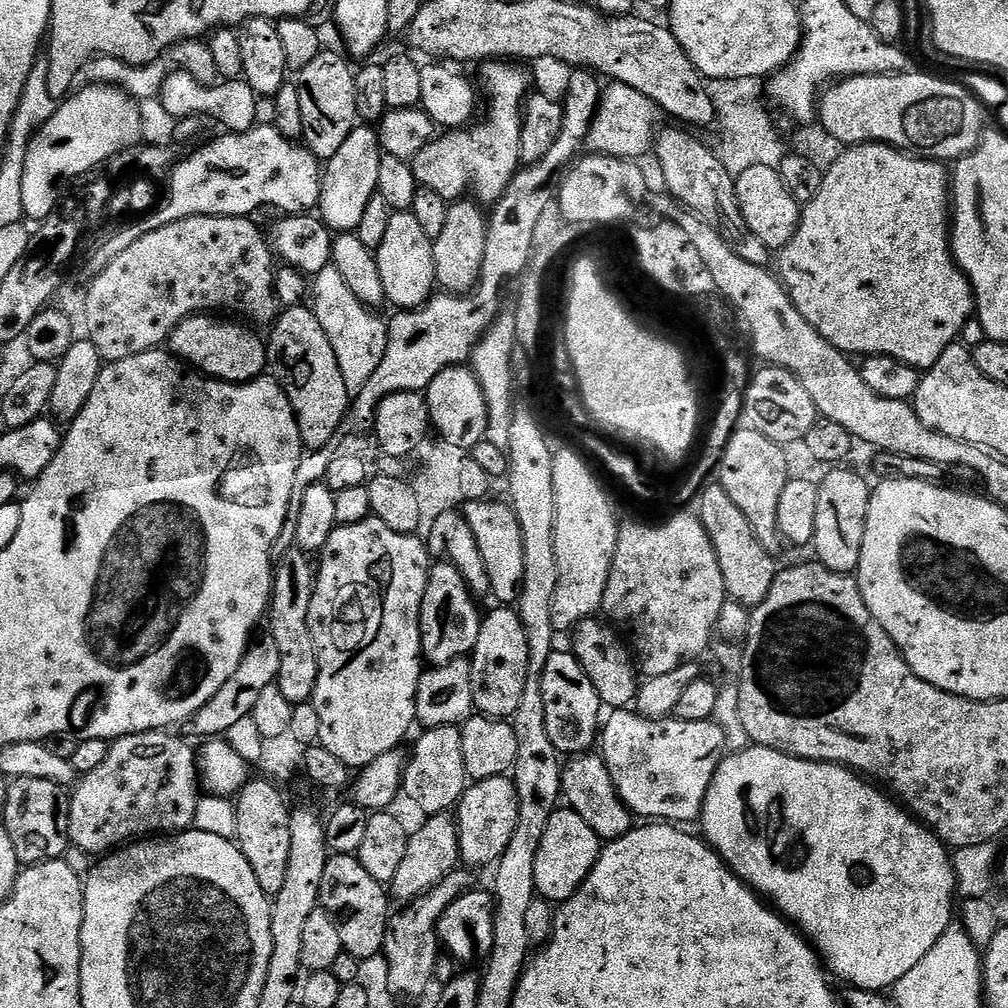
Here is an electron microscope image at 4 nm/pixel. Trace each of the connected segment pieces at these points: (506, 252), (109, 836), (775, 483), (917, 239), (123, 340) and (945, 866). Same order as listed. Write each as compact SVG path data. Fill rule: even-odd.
M576 70L572 73L572 81L569 84L567 96L563 99L564 105L564 125L562 132L542 154L542 158L533 164L524 164L513 176L508 188L500 195L499 200L491 205L490 215L486 223L488 233L486 234L486 254L484 255L484 269L480 271L480 279L473 284L471 289L463 294L436 294L424 301L419 308L409 308L395 313L393 320L387 321L388 341L386 342L385 353L378 363L374 374L357 392L350 404L351 419L356 419L360 424L371 425L376 418L376 407L381 401L392 395L394 392L418 392L423 393L442 374L442 370L464 366L471 361L472 351L476 348L477 341L487 331L489 324L496 319L500 304L500 291L504 288L504 283L513 276L519 277L528 260L531 258L534 245L537 243L536 227L540 224L540 219L544 216L544 211L548 208L548 203L553 203L554 193L558 188L558 181L563 177L566 169L577 159L580 144L587 141L588 131L592 125L592 119L596 113L596 107L600 104L600 94L602 91L602 80L597 73L591 70Z
M139 732L111 741L106 758L79 777L67 801L71 847L108 854L137 838L187 832L193 827L194 810L202 795L198 752L170 733Z
M747 426L736 428L732 437L726 442L718 467L718 482L730 499L746 514L758 542L766 546L773 554L779 553L782 537L778 526L778 498L786 490L790 473L788 473L788 456L785 445L775 444L766 434Z
M854 144L845 147L841 152L844 153L832 165L827 165L822 178L822 190L818 190L814 202L803 205L800 225L796 227L794 238L790 238L790 242L786 242L786 246L779 249L779 279L802 318L806 318L806 322L810 322L810 326L814 326L814 330L818 330L818 334L822 334L822 338L826 338L826 342L833 344L839 352L857 352L860 358L889 356L921 370L930 369L934 362L938 362L938 358L942 358L942 354L951 344L961 339L960 331L967 326L968 319L971 321L974 316L972 287L952 256L949 169L943 163L917 158L900 151L899 148L891 148L889 144Z
M195 216L179 220L138 238L138 242L126 246L106 270L95 273L84 296L84 324L88 327L87 339L97 347L100 359L111 362L159 349L179 322L190 315L214 310L210 308L229 308L252 320L275 321L278 303L274 253L262 228L260 232L254 221L242 216Z
M749 746L740 751L733 751L731 754L725 755L716 768L714 778L708 787L708 793L704 796L704 808L700 811L698 827L701 828L699 831L702 833L703 839L707 840L708 845L710 845L725 862L727 862L729 870L732 871L742 883L747 884L757 896L767 901L767 903L771 905L779 915L783 916L789 924L799 929L804 939L816 949L821 961L826 965L827 971L831 973L835 979L837 976L838 979L845 980L845 985L861 988L867 992L878 993L883 993L885 990L895 989L898 981L902 978L906 978L906 974L910 974L910 970L914 970L914 966L918 966L918 962L922 962L922 958L926 958L926 954L933 946L935 946L938 942L938 938L942 938L942 934L946 934L953 927L952 918L954 922L954 904L952 908L952 899L957 899L958 893L955 874L952 872L952 859L950 857L949 849L936 835L933 834L931 828L921 824L919 820L909 815L909 813L905 811L895 799L889 798L879 787L873 786L867 779L861 778L857 773L853 772L851 768L845 768L842 764L825 764L818 760L800 760L797 756L788 756L785 752L779 752L773 748L762 748L759 746Z

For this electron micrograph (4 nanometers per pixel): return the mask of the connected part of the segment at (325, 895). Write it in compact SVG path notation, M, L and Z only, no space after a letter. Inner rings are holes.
M329 855L326 874L322 874L319 907L328 911L334 926L338 926L338 938L342 938L344 951L355 960L367 962L371 956L381 955L390 919L388 904L390 896L385 885L374 882L355 856Z

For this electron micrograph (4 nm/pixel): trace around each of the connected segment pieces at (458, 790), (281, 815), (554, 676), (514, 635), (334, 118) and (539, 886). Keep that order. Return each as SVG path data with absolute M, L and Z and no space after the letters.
M457 725L424 728L404 765L403 795L409 796L428 816L448 814L459 805L470 783L466 762L462 762L462 734Z
M268 778L249 779L248 783L240 789L235 797L234 803L238 814L238 830L234 837L234 843L240 848L241 854L250 862L250 870L254 870L254 878L258 878L258 886L270 898L276 897L278 890L282 890L282 885L286 879L286 865L290 863L290 822L292 814L290 804L284 801L284 796L279 792L277 785Z
M553 650L546 662L546 670L540 679L542 703L546 706L546 734L561 754L583 754L598 740L598 729L602 724L602 705L598 690L586 678L586 670L570 650Z
M496 606L480 621L480 633L472 661L472 693L477 713L493 718L510 718L518 710L528 677L528 643L519 611L512 606Z
M322 50L305 68L299 69L295 73L294 83L298 90L298 103L300 113L302 114L302 130L300 136L305 148L315 154L316 159L325 162L334 157L352 129L357 127L358 117L356 107L354 106L354 82L356 81L356 72L347 64L349 61L343 55L339 56L336 52Z
M567 806L557 807L546 822L546 834L542 834L542 846L538 846L538 858L534 858L534 882L537 893L545 901L563 902L569 900L584 880L596 859L600 857L602 841L598 834L577 812Z

